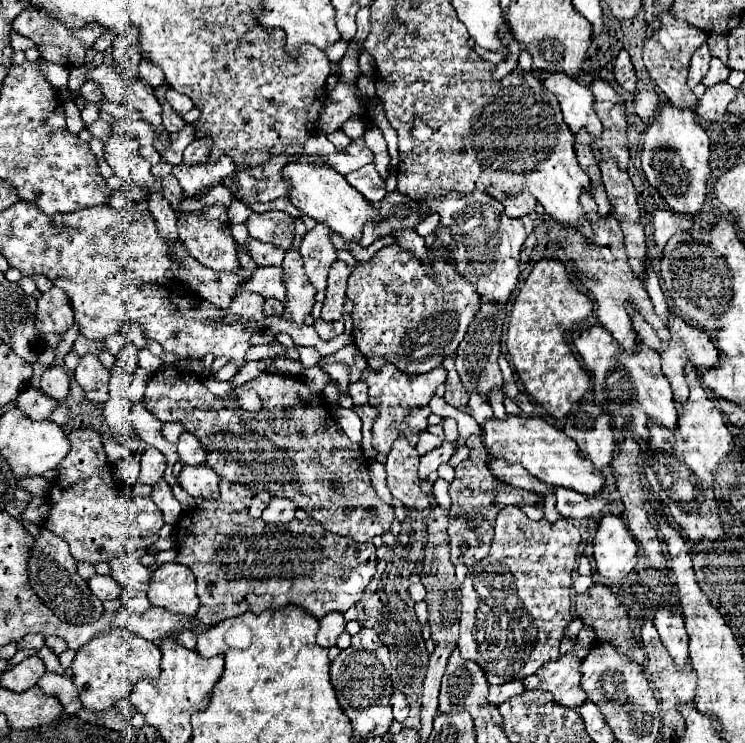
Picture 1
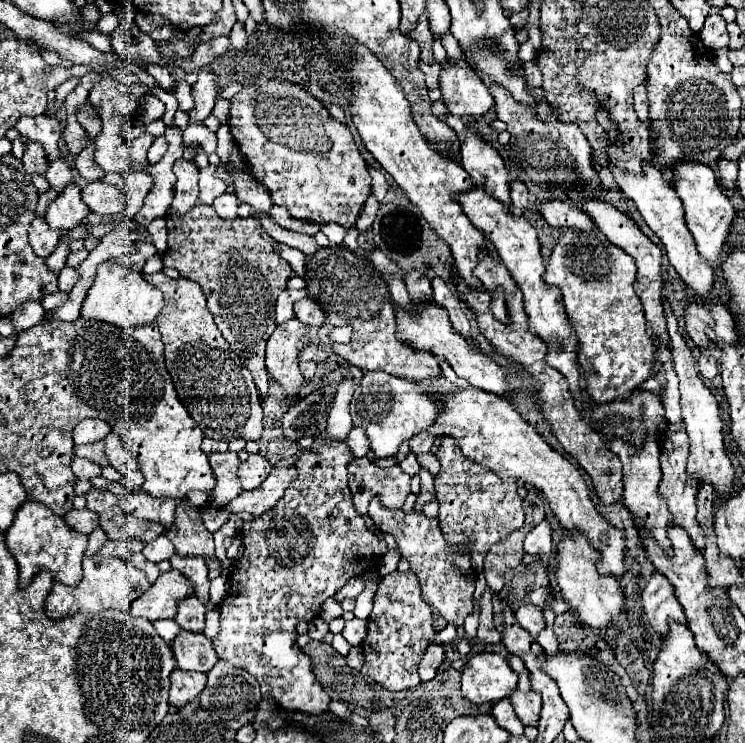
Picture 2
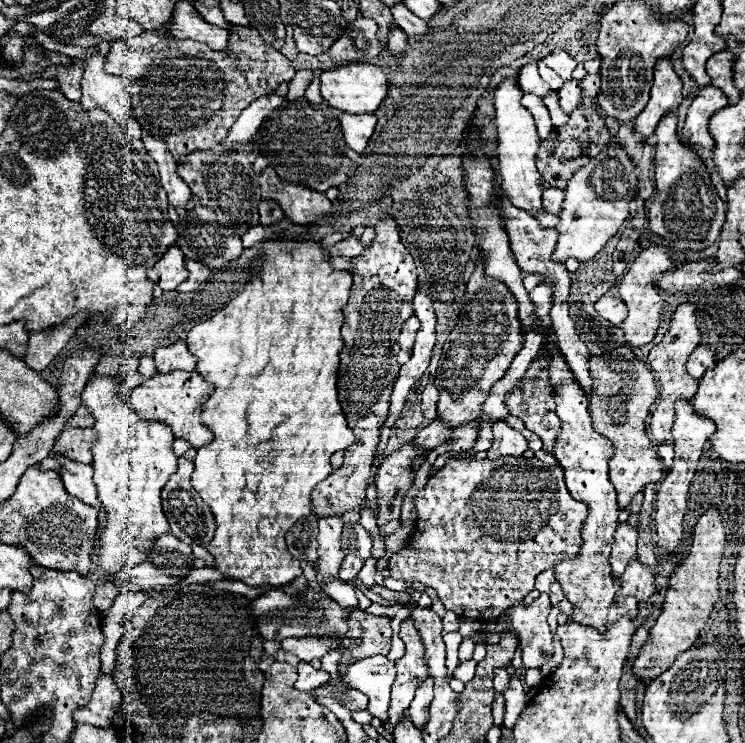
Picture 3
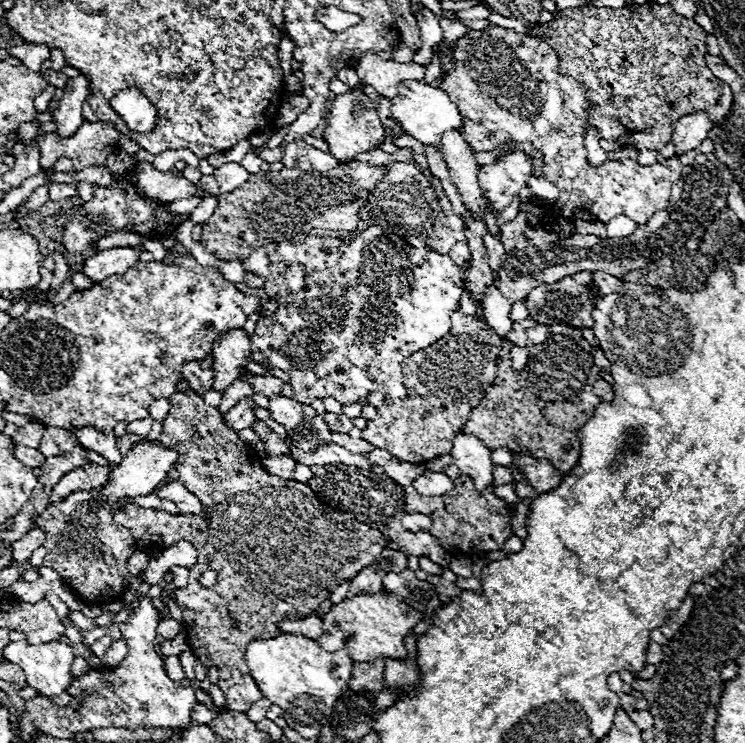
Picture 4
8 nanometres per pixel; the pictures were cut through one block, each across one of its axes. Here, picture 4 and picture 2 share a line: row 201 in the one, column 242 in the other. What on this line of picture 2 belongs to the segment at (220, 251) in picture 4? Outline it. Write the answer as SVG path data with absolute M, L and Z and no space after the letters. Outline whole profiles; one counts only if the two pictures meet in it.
M198 202L188 214L170 210L166 214L166 228L168 250L164 254L164 266L176 268L184 278L200 284L222 336L252 372L258 392L266 392L268 372L264 366L264 348L276 328L274 302L292 274L290 264L274 252L274 240L252 216L224 220L212 206Z

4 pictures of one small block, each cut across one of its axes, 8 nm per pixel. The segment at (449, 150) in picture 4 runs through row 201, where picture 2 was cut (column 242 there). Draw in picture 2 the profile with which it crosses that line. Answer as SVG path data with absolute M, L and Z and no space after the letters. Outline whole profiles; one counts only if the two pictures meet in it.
M250 454L248 460L244 460L238 466L238 478L242 480L242 488L244 490L258 488L266 480L270 470L272 470L272 466L262 454Z

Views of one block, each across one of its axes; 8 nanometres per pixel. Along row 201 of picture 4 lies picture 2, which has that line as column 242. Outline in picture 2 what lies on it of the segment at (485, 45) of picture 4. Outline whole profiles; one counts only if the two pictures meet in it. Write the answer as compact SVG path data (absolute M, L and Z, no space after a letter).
M332 442L332 444L322 444L322 446L316 446L316 448L310 448L310 450L304 450L300 454L300 458L296 460L294 468L298 472L298 476L304 480L302 484L306 484L306 490L300 490L298 486L296 488L288 488L286 494L282 496L282 500L264 516L260 516L258 520L252 520L252 522L246 522L244 528L242 528L242 542L244 542L244 556L236 562L236 568L238 570L232 570L230 572L230 590L228 590L228 596L226 600L220 604L220 632L218 636L214 638L214 648L218 652L218 658L226 660L226 662L232 662L232 666L236 668L242 668L246 672L250 672L258 684L260 684L260 690L262 690L262 698L272 698L276 700L282 708L286 710L302 710L302 712L308 712L308 714L318 714L318 712L324 712L328 710L328 694L324 692L324 688L320 686L316 674L312 674L312 662L310 658L298 648L296 644L296 638L298 638L298 632L296 632L296 626L300 622L308 622L308 620L314 620L318 614L320 614L320 606L330 598L334 596L352 576L358 576L362 574L372 562L378 564L378 556L382 556L388 548L386 548L386 542L380 542L364 524L364 518L360 514L356 514L354 506L352 506L352 492L348 490L348 472L346 472L346 466L348 462L352 460L352 452L348 450L346 442Z

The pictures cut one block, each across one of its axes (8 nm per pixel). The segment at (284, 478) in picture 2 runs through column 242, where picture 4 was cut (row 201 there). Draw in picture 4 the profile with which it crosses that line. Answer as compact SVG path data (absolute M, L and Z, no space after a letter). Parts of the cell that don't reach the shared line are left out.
M512 152L500 162L486 164L478 170L478 184L486 192L496 212L510 206L520 188L526 186L526 178L532 172L532 162L524 152Z

